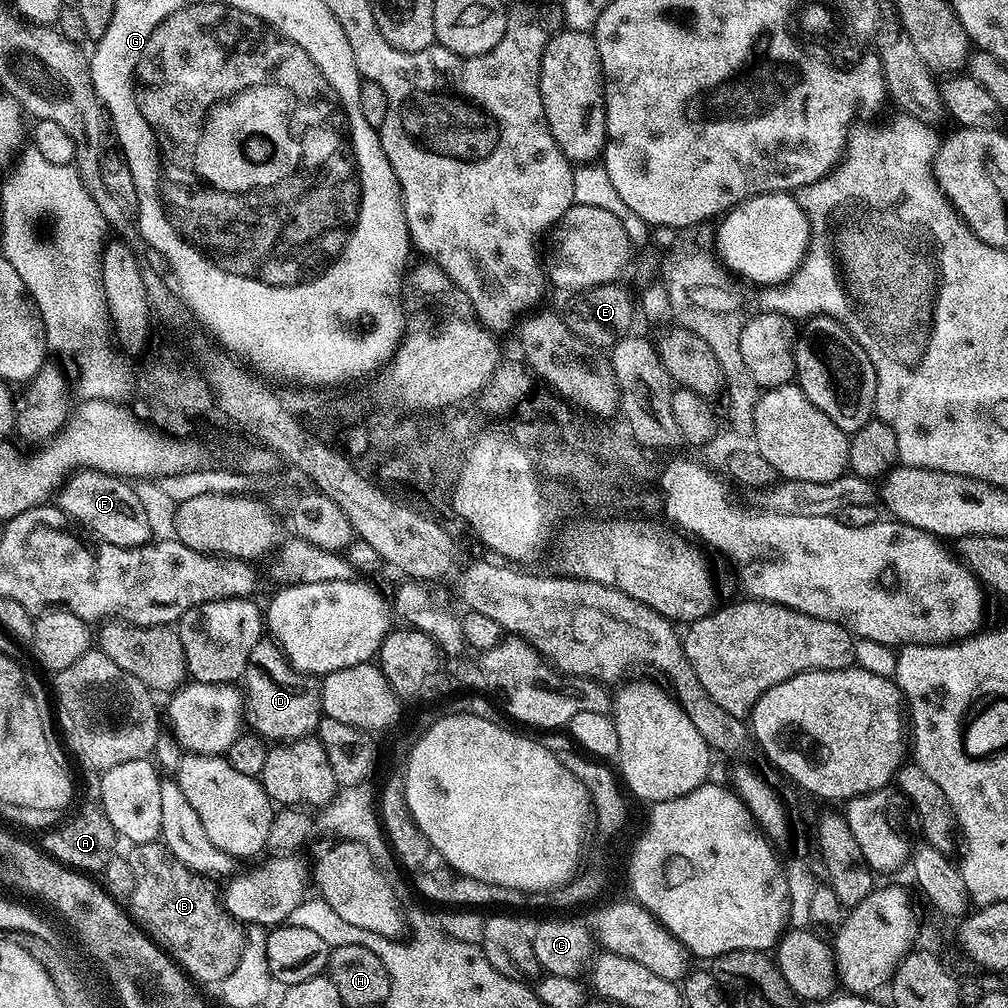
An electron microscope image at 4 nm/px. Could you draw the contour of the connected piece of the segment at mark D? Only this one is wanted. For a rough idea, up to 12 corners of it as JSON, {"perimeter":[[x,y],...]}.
{"perimeter":[[261,638],[242,677],[246,724],[269,742],[319,729],[320,685]]}

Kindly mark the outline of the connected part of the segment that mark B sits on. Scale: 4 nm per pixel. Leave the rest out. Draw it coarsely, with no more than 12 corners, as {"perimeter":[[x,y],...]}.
{"perimeter":[[137,844],[131,915],[193,981],[219,985],[246,928],[211,876]]}

